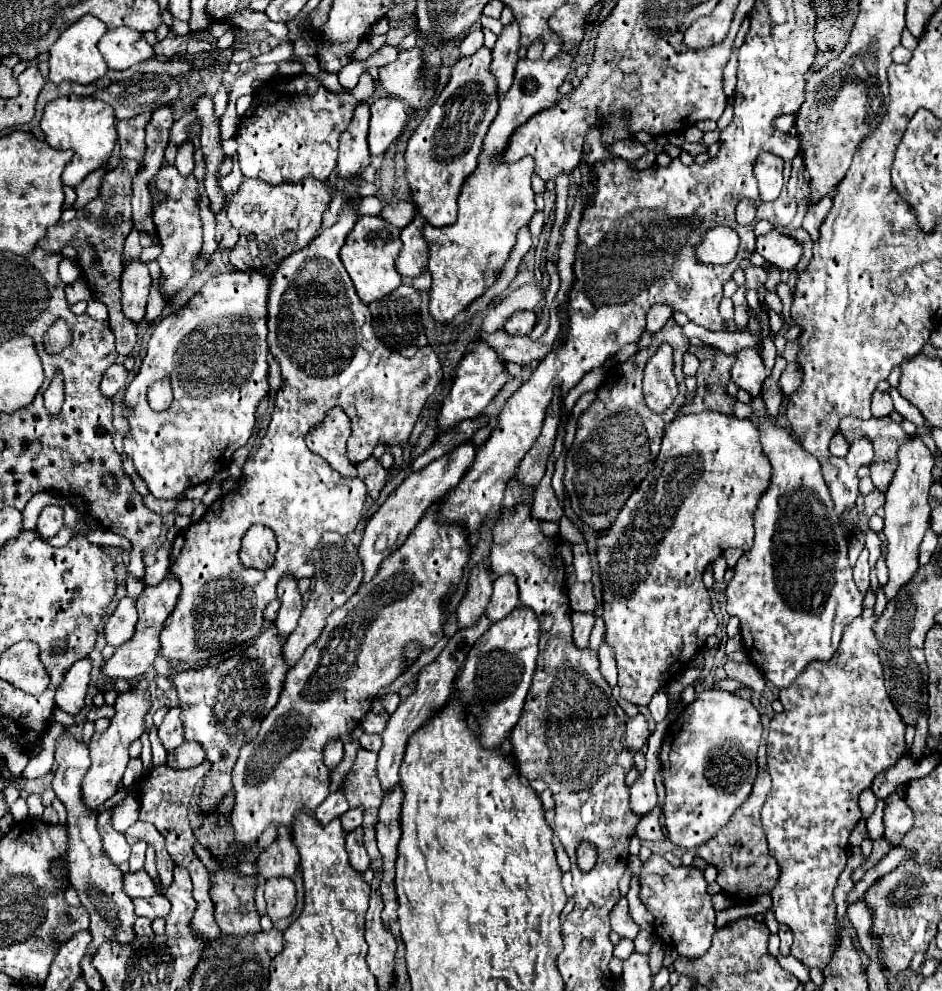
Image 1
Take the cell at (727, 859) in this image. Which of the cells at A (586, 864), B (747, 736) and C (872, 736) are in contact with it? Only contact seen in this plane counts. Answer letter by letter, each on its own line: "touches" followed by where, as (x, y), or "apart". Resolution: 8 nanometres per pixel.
A: apart
B: touches (732, 814)
C: touches (765, 833)

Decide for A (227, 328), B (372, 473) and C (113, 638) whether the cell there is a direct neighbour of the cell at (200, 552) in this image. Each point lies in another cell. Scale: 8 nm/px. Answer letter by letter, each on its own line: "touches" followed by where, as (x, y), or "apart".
A: touches (267, 312)
B: touches (365, 485)
C: apart

